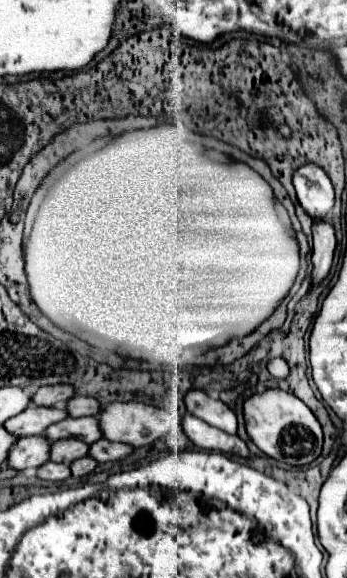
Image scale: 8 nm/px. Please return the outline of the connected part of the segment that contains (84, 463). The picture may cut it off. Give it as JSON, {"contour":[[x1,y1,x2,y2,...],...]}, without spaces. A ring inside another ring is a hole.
{"contour":[[81,457,81,459,77,459,77,461,73,461,73,463,69,465,69,469,71,469,71,475,73,475,73,477,89,475,95,467,97,467,97,461,95,461,95,459,91,459,91,457]]}

